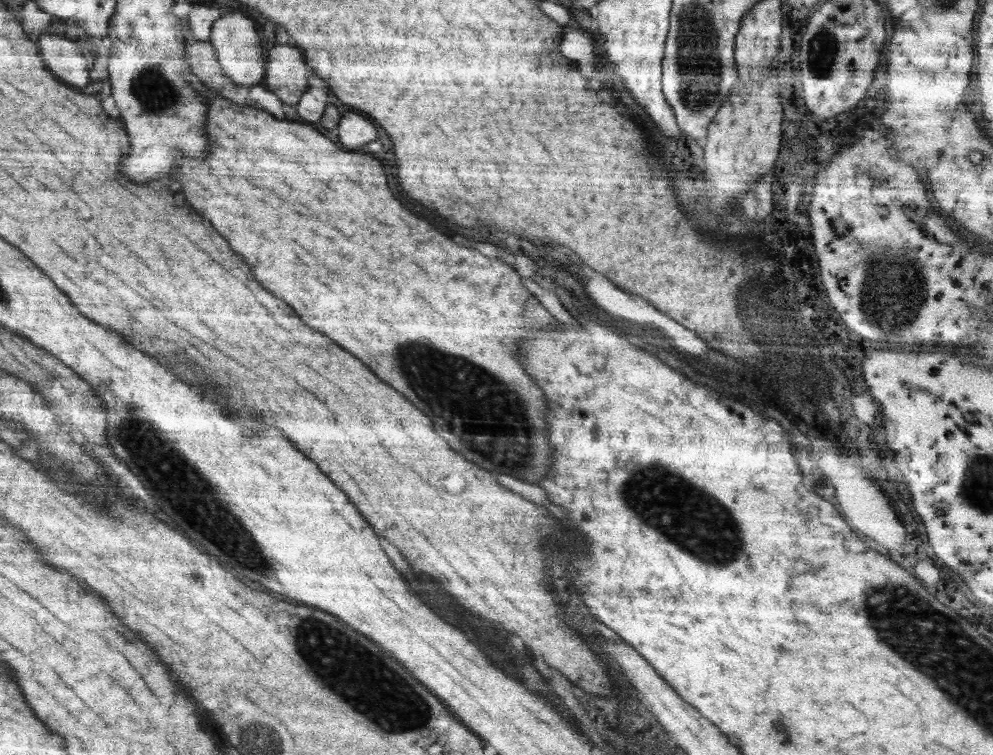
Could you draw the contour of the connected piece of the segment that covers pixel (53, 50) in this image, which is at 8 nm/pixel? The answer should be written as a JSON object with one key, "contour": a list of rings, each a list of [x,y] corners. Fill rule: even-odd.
{"contour":[[[42,34],[38,44],[42,44],[42,56],[46,56],[46,64],[50,64],[50,70],[58,78],[78,88],[90,82],[86,60],[72,40],[66,40],[64,36]]]}

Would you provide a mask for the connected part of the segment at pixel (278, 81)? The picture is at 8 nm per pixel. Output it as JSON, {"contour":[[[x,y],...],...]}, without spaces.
{"contour":[[[276,45],[266,51],[265,64],[266,88],[272,91],[284,104],[294,105],[300,100],[308,86],[308,68],[304,62],[304,54],[292,46]]]}

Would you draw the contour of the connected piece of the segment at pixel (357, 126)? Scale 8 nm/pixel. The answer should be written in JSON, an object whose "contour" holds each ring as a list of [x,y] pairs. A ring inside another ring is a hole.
{"contour":[[[344,114],[337,124],[338,138],[344,144],[344,148],[358,148],[362,144],[368,144],[376,140],[376,126],[368,120],[364,120],[358,114]]]}

